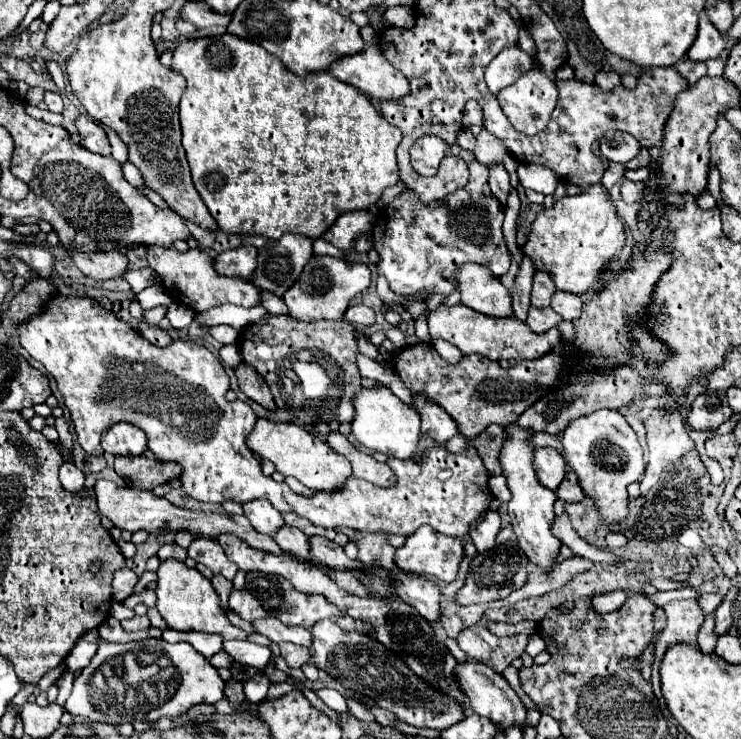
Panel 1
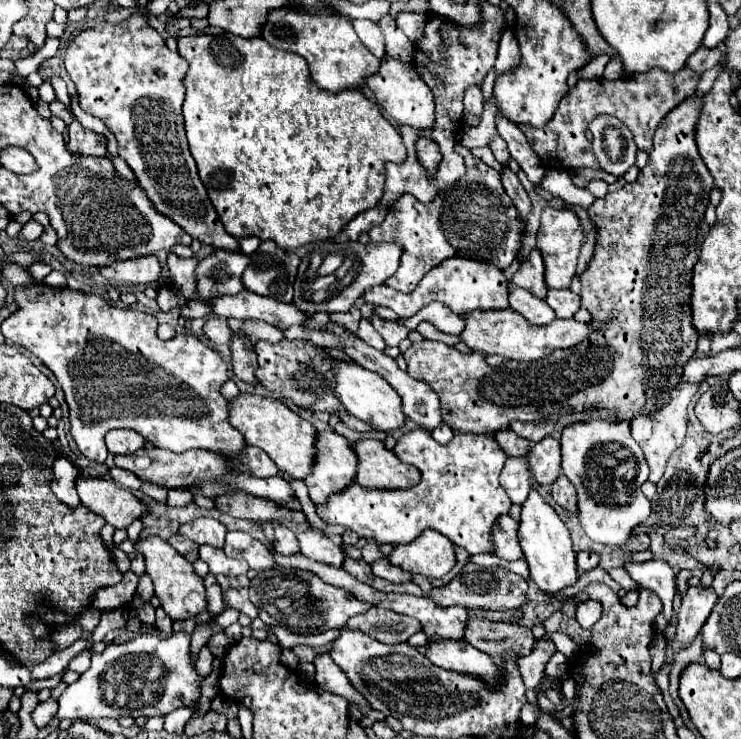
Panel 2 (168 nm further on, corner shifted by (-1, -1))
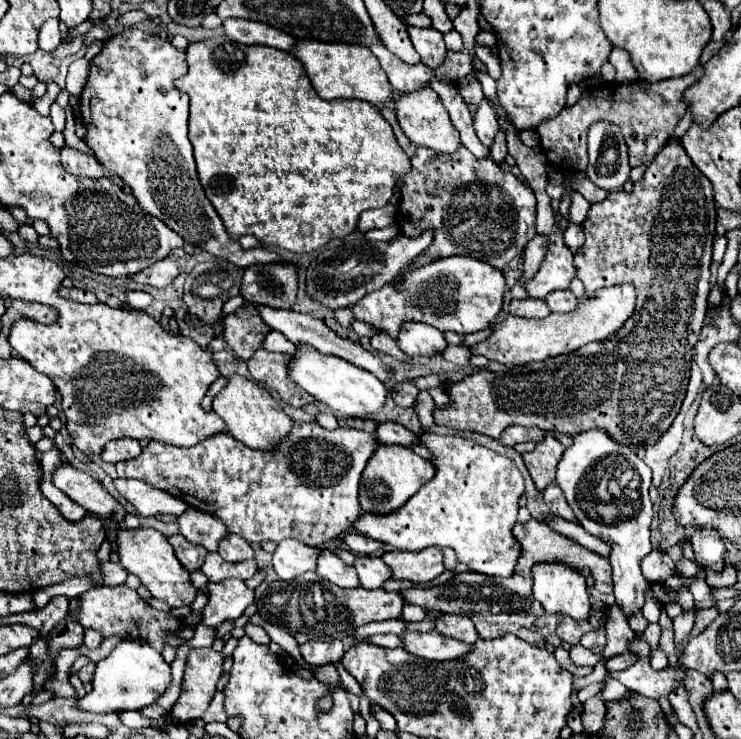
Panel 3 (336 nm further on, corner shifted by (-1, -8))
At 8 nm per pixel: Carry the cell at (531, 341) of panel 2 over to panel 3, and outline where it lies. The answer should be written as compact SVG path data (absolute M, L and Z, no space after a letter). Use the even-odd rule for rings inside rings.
M630 283L598 289L594 297L584 295L574 313L550 313L544 319L520 319L516 315L506 315L494 325L494 333L486 341L470 347L470 351L472 355L484 355L486 359L498 361L502 365L526 365L530 361L544 361L548 357L572 353L586 343L604 341L606 337L614 335L630 319L634 305L636 287Z

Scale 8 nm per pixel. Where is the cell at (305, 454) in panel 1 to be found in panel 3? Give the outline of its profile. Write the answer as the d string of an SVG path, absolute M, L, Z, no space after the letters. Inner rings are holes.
M236 373L232 377L228 377L226 387L214 397L212 409L214 409L214 413L218 413L218 417L224 419L226 431L234 439L248 445L250 449L264 449L264 451L274 449L278 439L282 439L290 433L292 419L280 409L280 405L272 399L272 395L258 383L248 381L246 377L240 377Z

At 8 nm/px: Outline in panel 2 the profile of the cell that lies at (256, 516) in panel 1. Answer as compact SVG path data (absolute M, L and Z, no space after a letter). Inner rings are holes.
M274 524L274 548L280 554L296 554L298 552L298 540L296 534L282 524Z

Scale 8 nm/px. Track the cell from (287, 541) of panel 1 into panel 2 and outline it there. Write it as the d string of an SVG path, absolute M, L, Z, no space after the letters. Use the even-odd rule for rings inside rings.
M302 530L296 532L298 544L300 544L300 552L316 562L324 562L330 566L342 566L344 562L344 554L342 548L332 544L324 534L320 534L318 530Z

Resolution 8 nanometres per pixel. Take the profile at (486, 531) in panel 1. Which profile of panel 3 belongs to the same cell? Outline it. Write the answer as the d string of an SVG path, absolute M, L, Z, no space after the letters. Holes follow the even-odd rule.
M530 519L528 523L516 523L514 527L514 535L516 539L520 541L522 545L522 559L518 561L516 565L516 571L518 573L530 573L534 565L538 563L564 563L572 569L582 569L582 567L588 567L594 581L598 583L598 591L602 593L612 593L612 575L610 575L610 559L608 557L602 557L594 551L588 551L586 547L582 547L580 543L560 535L558 531L552 531L548 525L536 521L536 519Z

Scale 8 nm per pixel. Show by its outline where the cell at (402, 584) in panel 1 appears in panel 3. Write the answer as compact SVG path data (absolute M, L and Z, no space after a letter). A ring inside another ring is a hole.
M368 555L356 557L354 567L358 571L358 579L364 589L378 589L386 579L390 579L390 569L384 565L382 559L372 559Z

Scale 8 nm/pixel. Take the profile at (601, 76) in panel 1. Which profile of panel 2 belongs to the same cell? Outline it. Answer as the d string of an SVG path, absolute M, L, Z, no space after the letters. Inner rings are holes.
M616 56L616 58L612 58L612 60L606 64L602 78L606 78L606 80L616 80L616 78L620 78L620 76L622 76L622 60Z

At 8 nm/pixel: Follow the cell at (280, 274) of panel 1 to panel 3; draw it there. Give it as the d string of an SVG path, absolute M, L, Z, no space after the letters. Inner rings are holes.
M252 265L244 271L240 295L254 305L290 309L296 301L298 275L294 265Z

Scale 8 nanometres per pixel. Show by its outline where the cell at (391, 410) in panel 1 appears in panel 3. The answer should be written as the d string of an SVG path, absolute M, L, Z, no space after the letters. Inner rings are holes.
M294 345L294 347L296 347L296 353L290 355L290 361L288 361L290 365L288 377L304 391L308 391L314 399L326 403L338 415L366 417L376 413L384 405L386 387L372 373L366 373L366 369L358 369L356 365L342 361L340 357L318 353L318 349L312 349L312 345Z

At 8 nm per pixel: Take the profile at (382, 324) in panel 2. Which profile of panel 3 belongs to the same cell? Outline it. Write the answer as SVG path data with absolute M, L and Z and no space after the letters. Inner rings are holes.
M406 323L398 335L398 347L412 357L440 357L448 343L442 331L426 323Z

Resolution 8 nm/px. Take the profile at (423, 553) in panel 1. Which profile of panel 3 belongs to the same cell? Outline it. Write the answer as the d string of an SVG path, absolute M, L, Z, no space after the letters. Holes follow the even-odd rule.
M428 547L422 551L386 551L382 561L390 567L392 579L406 579L416 585L426 585L444 573L442 551L438 547Z

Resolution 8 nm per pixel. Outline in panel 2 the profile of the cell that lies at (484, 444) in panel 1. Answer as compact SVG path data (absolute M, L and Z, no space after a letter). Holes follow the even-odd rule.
M506 428L506 430L498 430L494 434L496 442L500 448L506 450L508 456L520 456L520 454L526 454L530 450L530 442L526 438L520 438L514 430Z

